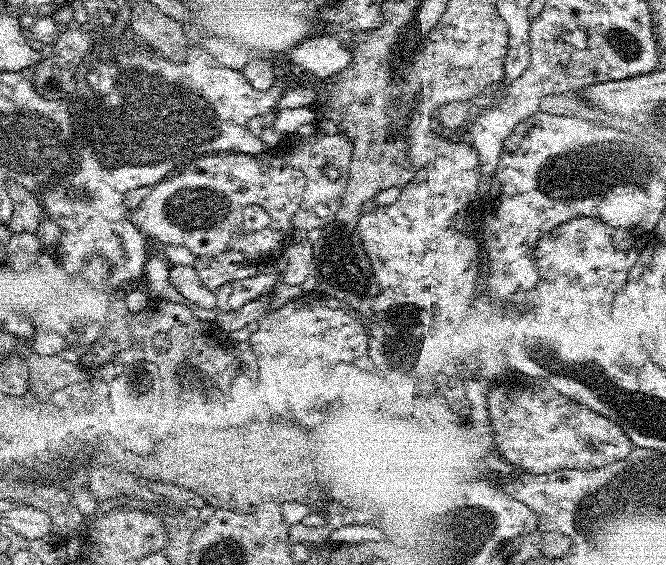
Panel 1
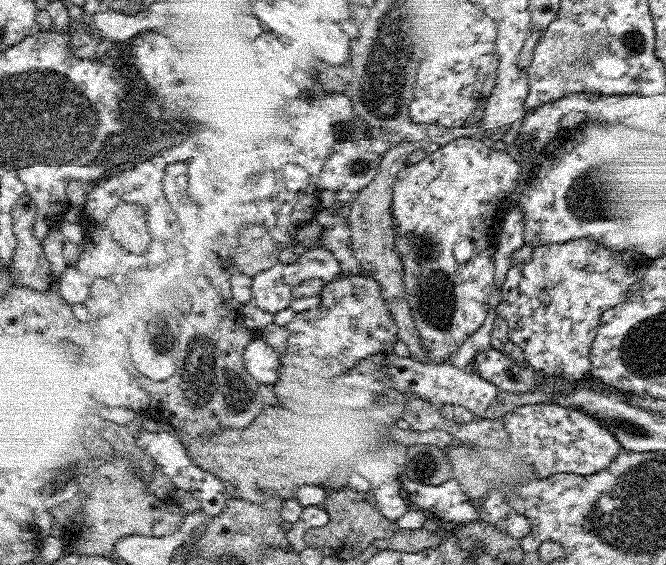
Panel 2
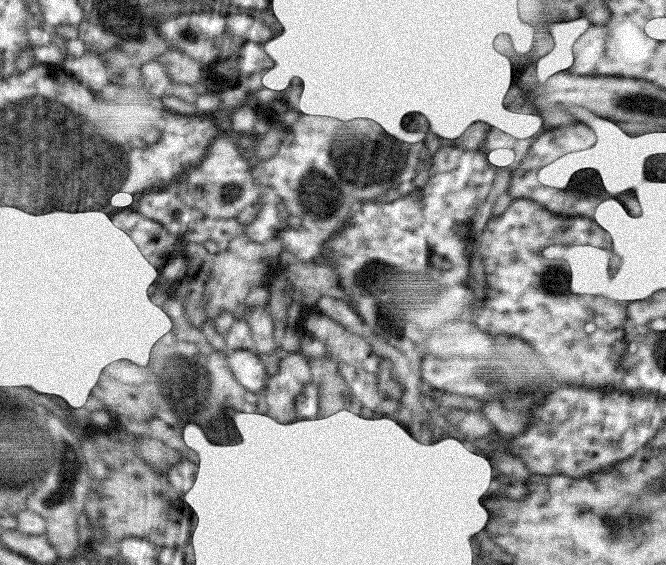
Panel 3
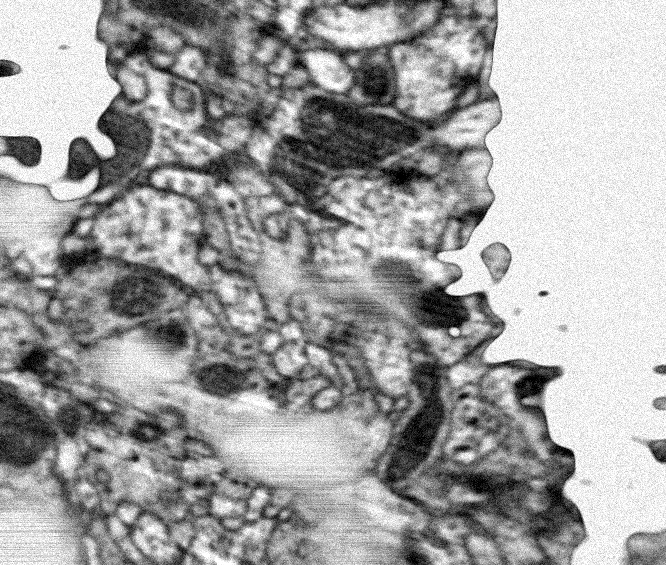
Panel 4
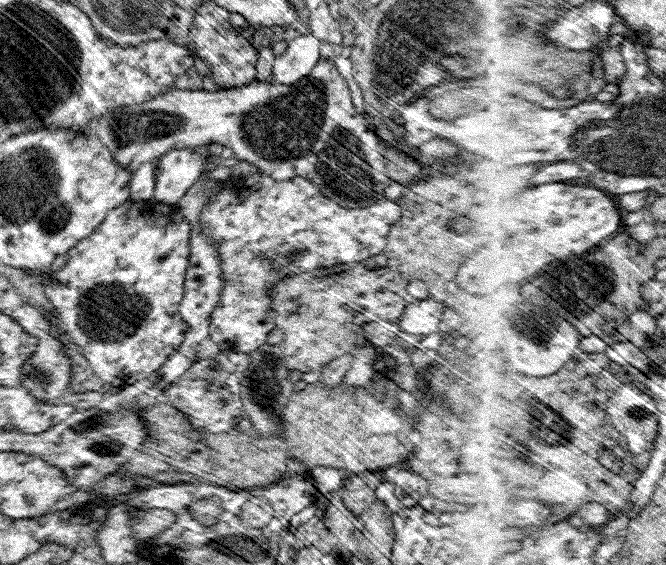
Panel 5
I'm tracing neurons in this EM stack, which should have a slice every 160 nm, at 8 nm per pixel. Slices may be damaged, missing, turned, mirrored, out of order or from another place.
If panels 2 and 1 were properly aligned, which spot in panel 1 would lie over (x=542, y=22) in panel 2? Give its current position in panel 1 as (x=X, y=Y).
(x=536, y=6)

